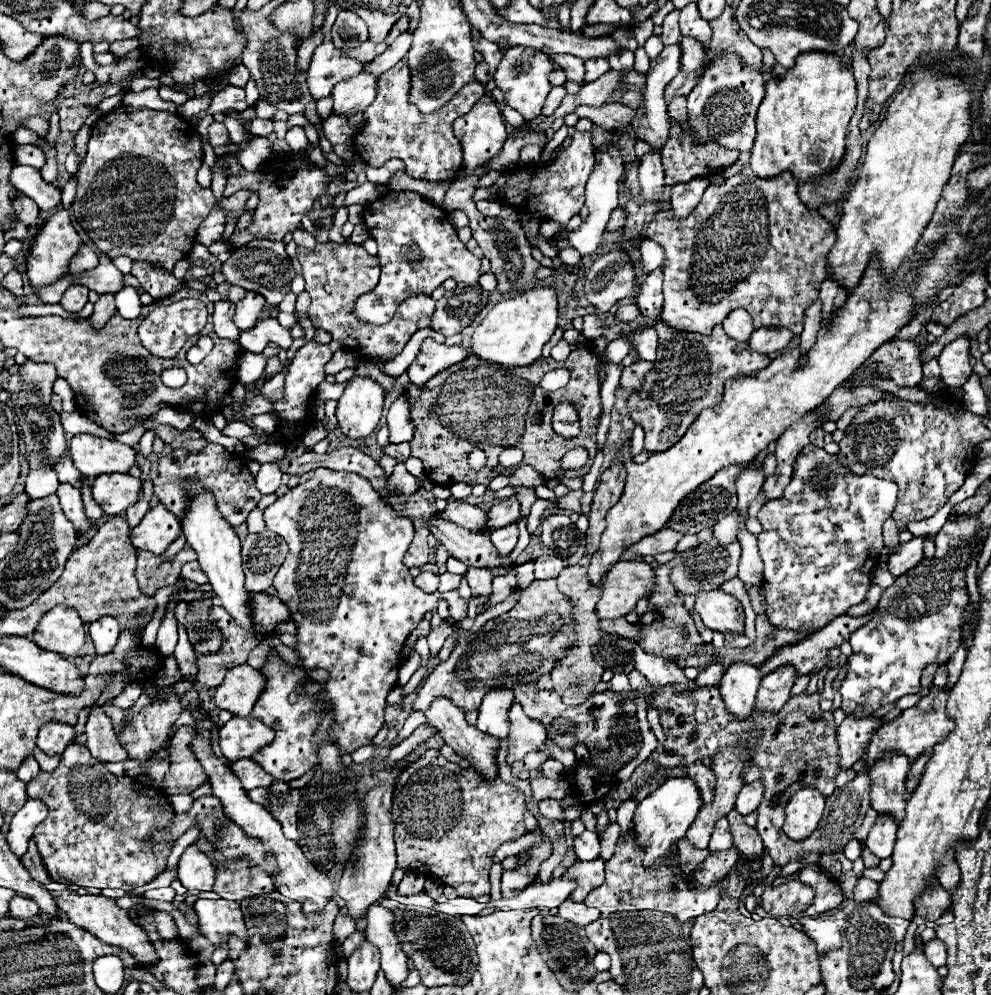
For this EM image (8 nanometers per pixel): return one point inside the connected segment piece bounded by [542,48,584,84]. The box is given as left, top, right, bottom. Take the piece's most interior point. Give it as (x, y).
(574, 67)

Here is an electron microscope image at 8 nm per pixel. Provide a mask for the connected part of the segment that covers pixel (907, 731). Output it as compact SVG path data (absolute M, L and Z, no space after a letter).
M962 640L958 652L956 652L956 654L950 658L950 662L946 664L946 666L950 668L950 678L952 678L952 680L948 680L946 688L932 688L926 696L922 696L922 698L918 700L918 704L914 704L914 706L908 708L908 710L902 710L902 714L900 714L896 720L892 720L892 722L880 726L880 728L876 730L876 734L872 736L870 744L868 744L866 762L864 762L864 758L862 758L862 760L858 760L852 768L854 768L856 772L868 770L882 754L886 754L886 752L890 752L890 750L900 750L900 752L904 752L910 760L914 760L914 758L918 758L922 752L932 750L934 744L938 744L942 738L946 738L946 736L952 732L952 728L954 728L954 722L952 722L950 716L946 714L946 700L948 700L948 692L952 690L952 684L960 678L964 660L966 660L966 650L964 650L964 640Z

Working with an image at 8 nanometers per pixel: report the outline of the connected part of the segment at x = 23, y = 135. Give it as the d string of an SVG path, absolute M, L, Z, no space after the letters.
M20 127L12 134L12 140L17 145L32 144L38 146L39 136L28 128Z

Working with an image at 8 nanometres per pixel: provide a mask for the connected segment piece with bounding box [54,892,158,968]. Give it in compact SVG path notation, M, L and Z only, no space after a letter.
M62 892L62 894L54 896L54 900L56 900L56 906L60 908L60 912L64 912L70 922L74 922L76 926L88 930L100 942L116 944L116 946L128 950L140 962L142 968L152 968L156 964L156 960L158 960L156 958L156 950L150 944L148 934L140 926L136 926L136 922L130 918L128 910L120 908L112 898L106 898L102 894L98 894L98 896L94 896L94 894L80 896L76 892Z

